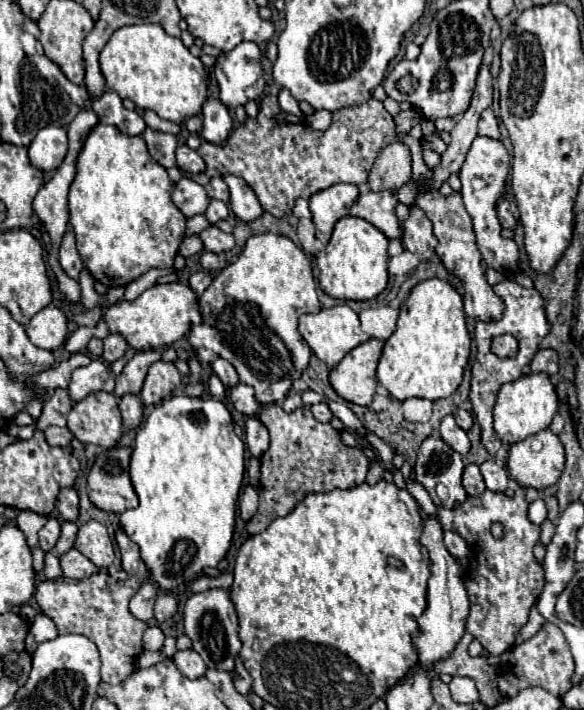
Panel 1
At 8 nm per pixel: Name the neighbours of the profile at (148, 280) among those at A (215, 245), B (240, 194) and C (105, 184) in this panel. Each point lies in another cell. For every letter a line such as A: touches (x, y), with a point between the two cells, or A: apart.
A: apart
B: apart
C: touches (147, 271)

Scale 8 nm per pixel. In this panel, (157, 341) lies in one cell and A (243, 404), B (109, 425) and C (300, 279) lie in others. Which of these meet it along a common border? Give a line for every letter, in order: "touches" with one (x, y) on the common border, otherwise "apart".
A: apart
B: apart
C: touches (200, 316)

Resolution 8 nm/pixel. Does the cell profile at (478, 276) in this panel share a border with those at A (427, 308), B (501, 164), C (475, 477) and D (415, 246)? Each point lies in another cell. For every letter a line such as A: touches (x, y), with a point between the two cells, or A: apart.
A: touches (463, 308)
B: touches (473, 229)
C: apart
D: touches (430, 223)

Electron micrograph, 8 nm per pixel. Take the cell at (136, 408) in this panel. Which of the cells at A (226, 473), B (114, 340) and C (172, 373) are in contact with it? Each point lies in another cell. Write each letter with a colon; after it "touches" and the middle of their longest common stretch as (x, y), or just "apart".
A: touches (142, 422)
B: apart
C: touches (142, 402)

